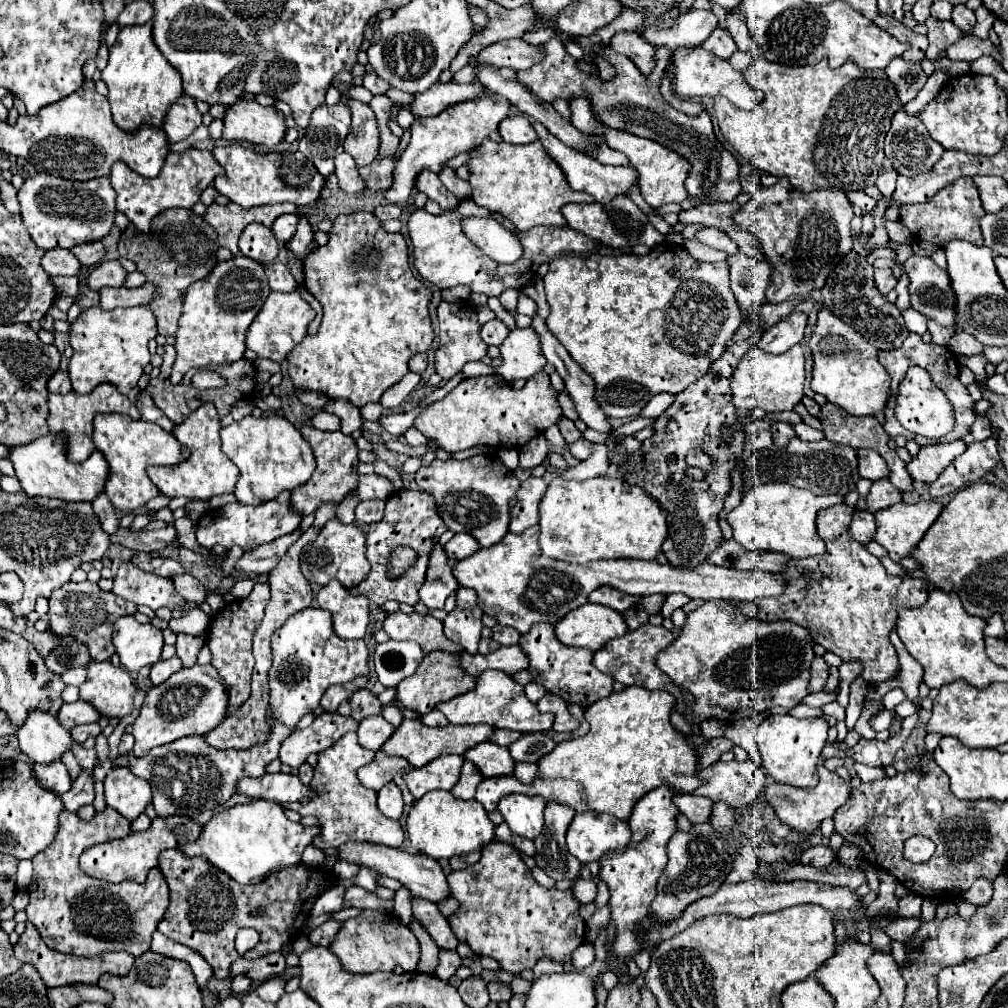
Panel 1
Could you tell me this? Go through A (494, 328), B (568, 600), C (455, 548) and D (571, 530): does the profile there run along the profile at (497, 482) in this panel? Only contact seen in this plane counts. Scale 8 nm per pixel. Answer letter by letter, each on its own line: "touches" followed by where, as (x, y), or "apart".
A: apart
B: touches (496, 542)
C: touches (471, 536)
D: apart

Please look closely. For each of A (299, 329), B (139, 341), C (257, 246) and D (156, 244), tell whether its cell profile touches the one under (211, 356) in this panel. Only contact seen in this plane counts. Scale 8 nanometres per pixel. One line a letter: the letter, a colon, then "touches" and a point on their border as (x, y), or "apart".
A: touches (254, 318)
B: apart
C: touches (253, 259)
D: touches (185, 295)

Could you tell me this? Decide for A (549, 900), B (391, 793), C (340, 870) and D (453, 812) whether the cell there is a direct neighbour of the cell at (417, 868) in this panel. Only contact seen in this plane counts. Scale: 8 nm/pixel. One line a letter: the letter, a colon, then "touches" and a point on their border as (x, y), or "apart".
A: touches (448, 885)
B: apart
C: touches (350, 862)
D: touches (427, 856)

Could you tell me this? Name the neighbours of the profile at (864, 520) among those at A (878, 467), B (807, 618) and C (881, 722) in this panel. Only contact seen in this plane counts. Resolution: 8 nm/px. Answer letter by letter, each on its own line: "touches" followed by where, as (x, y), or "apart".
A: apart
B: touches (850, 534)
C: apart

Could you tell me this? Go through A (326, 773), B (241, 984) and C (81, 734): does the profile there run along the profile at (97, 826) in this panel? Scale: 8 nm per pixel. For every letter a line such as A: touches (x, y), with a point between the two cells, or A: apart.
A: apart
B: apart
C: apart

